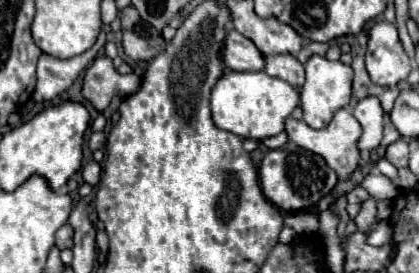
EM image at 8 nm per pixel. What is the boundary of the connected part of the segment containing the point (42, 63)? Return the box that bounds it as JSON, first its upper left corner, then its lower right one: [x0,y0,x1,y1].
[33,38,105,102]

